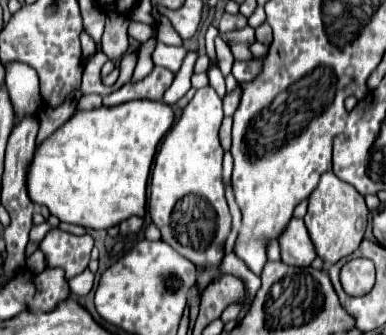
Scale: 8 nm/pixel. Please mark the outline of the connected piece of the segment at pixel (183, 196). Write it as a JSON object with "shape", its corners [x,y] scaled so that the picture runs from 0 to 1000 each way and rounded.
{"shape":[[[541,254],[510,266],[505,290],[443,373],[443,391],[422,409],[386,546],[386,648],[412,678],[417,713],[510,797],[516,881],[573,821],[567,791],[583,761],[583,713],[598,690],[598,642],[573,528],[573,355],[578,325],[557,266]]]}

